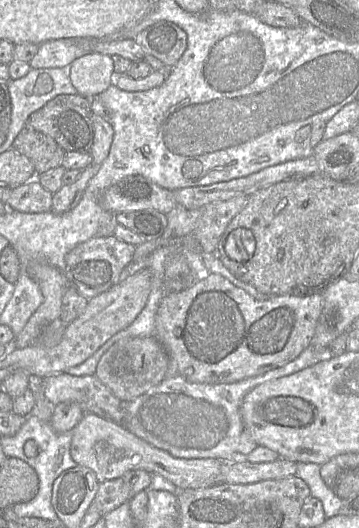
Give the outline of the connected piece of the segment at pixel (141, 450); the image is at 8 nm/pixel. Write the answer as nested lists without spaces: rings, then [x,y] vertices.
[[[85,413],[73,429],[70,454],[78,465],[91,469],[99,483],[121,478],[130,470],[143,469],[163,476],[181,490],[222,484],[220,475],[223,461],[215,458],[176,458],[135,436],[125,426],[91,413]]]

